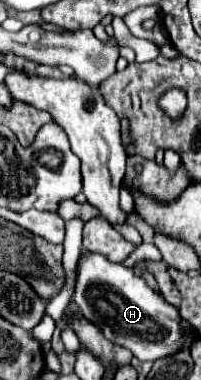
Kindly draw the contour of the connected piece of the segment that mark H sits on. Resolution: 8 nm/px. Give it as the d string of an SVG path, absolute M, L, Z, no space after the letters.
M83 252L79 258L73 302L87 320L103 330L105 338L125 346L139 360L163 358L177 352L183 344L179 330L179 310L153 292L133 268L113 264L101 254Z

